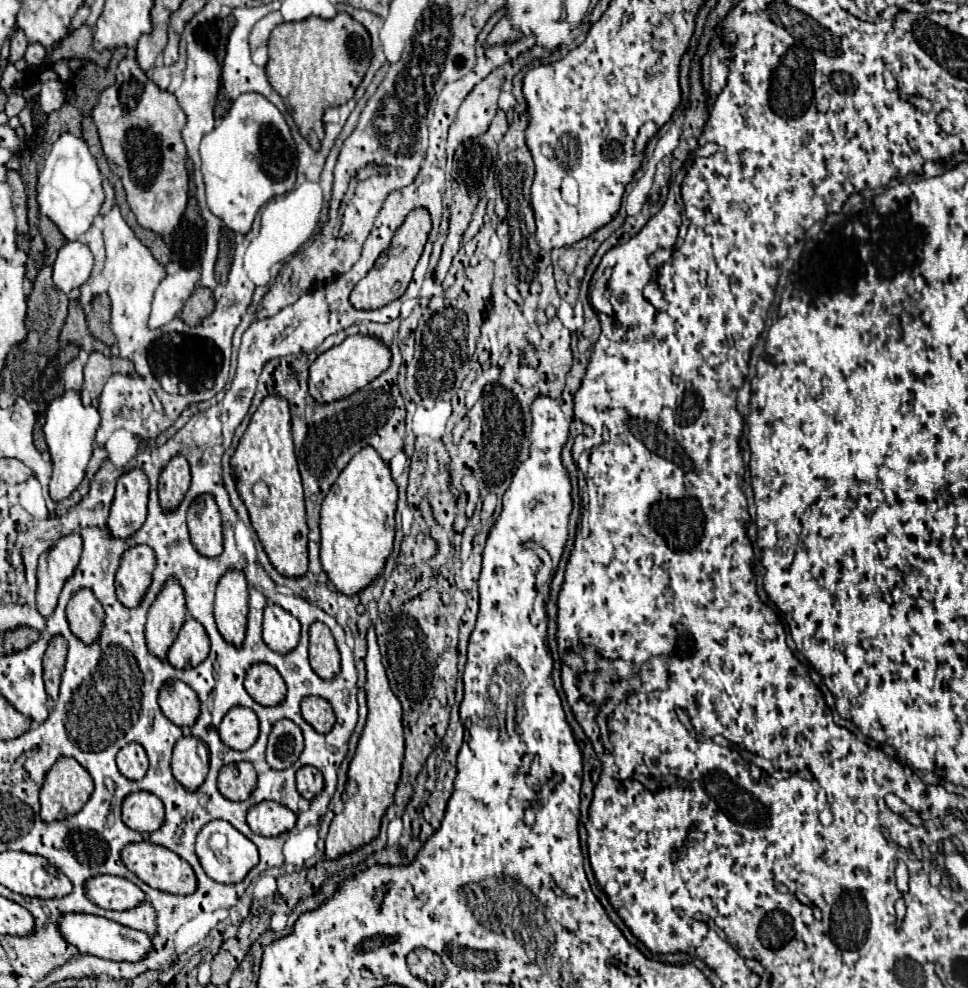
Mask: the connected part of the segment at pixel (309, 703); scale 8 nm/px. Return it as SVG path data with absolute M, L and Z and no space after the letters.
M306 697L302 701L302 717L322 735L330 733L336 723L330 703L322 697Z

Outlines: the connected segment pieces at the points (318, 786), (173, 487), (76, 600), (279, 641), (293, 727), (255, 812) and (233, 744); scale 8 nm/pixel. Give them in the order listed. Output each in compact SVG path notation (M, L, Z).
M302 767L296 773L296 783L298 783L298 793L306 801L312 801L324 789L324 777L320 775L320 771L316 767Z
M174 457L160 475L158 495L160 495L160 507L170 513L176 511L178 505L184 501L184 495L190 487L190 469L188 461L184 457Z
M80 589L78 593L74 593L66 607L66 617L70 623L70 631L82 643L92 645L98 641L104 627L104 609L92 591Z
M268 603L264 609L264 643L280 655L296 649L300 641L300 621L282 607Z
M288 719L274 723L272 733L268 737L266 763L272 769L282 771L292 767L298 761L302 751L304 751L304 739L300 727Z
M274 801L258 803L256 807L252 807L252 811L248 811L248 825L252 827L252 831L266 837L278 837L294 829L296 819L298 817L294 811Z
M234 707L222 719L218 733L222 737L222 743L228 745L230 749L234 751L250 749L256 743L258 733L260 733L256 713L246 707Z

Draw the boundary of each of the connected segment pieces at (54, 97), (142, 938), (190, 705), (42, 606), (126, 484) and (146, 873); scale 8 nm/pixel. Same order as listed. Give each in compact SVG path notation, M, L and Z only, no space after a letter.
M48 81L42 85L42 93L38 95L40 107L44 113L58 109L64 103L64 85L60 81Z
M84 913L64 915L64 919L60 919L60 931L68 943L72 943L80 949L80 953L90 953L90 955L110 959L110 961L136 963L136 961L142 961L152 951L152 939L148 933L124 927L116 921L110 921L110 919L98 917L98 915L84 915Z
M168 681L160 691L160 709L180 729L194 727L200 715L200 699L186 683Z
M66 535L58 539L38 561L38 589L36 603L40 615L48 617L56 609L56 601L64 583L74 575L82 553L80 535Z
M132 469L118 479L114 503L108 517L108 531L116 539L132 537L148 515L148 477Z
M148 841L132 843L124 847L122 859L132 873L154 889L174 895L190 895L198 887L192 867L166 847Z

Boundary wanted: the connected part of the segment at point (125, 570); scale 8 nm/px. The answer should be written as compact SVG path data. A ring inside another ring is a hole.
M138 545L124 553L116 573L116 595L124 607L138 607L152 583L156 555L150 547Z

